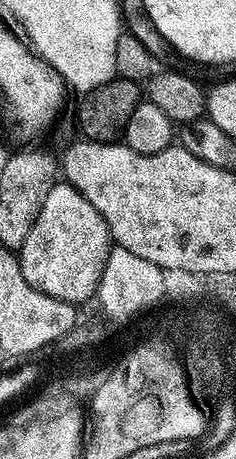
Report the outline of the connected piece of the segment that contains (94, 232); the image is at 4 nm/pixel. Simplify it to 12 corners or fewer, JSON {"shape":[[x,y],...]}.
{"shape":[[66,182],[46,194],[19,249],[23,278],[81,306],[111,239]]}

